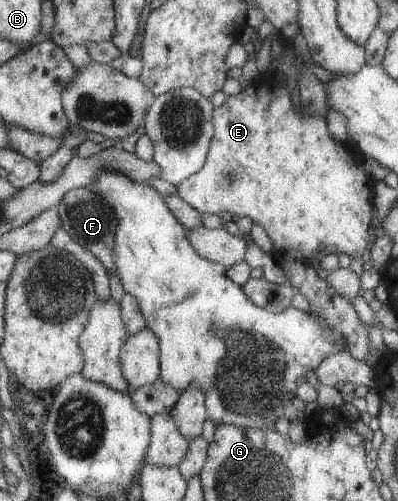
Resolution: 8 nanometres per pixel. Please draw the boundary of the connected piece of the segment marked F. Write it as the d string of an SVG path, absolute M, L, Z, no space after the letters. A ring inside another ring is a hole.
M89 187L71 189L63 195L57 207L62 227L69 233L71 239L93 253L106 267L108 273L117 274L115 259L113 259L113 245L115 245L115 233L119 229L119 221L113 207L105 201L105 197L91 191Z

